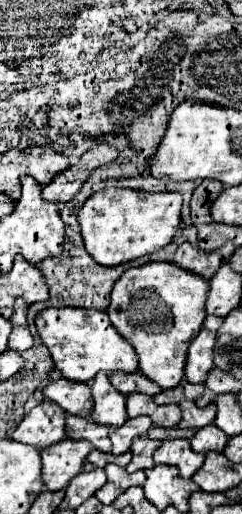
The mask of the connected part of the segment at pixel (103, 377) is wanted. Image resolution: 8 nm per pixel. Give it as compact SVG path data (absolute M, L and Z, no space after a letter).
M99 372L93 380L93 412L91 420L97 424L107 424L107 426L121 426L127 420L127 410L125 410L125 396L115 390L107 378L107 374Z

